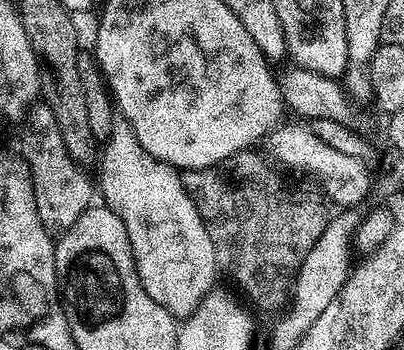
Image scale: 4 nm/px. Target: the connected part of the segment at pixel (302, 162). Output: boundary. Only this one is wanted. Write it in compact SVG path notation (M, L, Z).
M285 124L273 131L271 143L273 142L273 150L278 158L287 166L294 166L297 170L306 170L307 173L314 174L326 199L332 205L334 202L337 208L360 207L360 202L365 197L370 197L375 183L374 175L372 173L369 175L369 170L365 167L366 163L355 156L347 156L336 148L327 148L327 144L323 144L323 140L315 136L312 128L303 124L297 125L301 126Z

